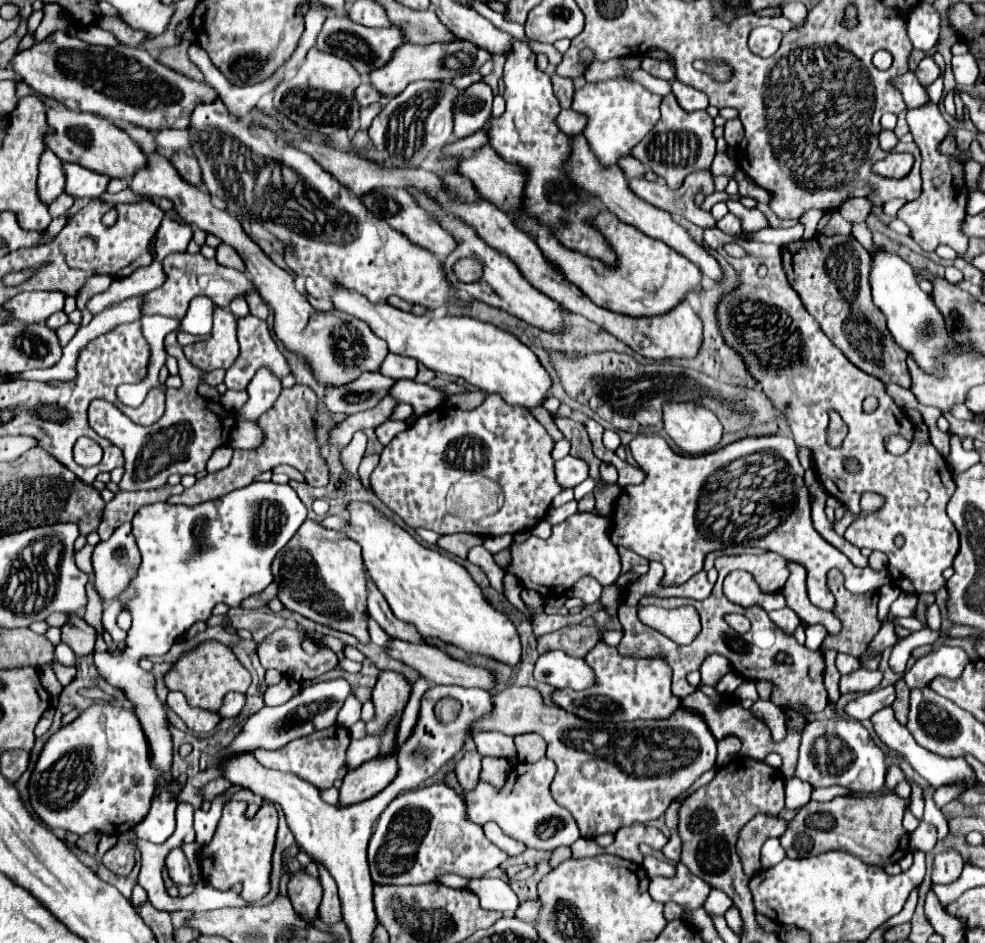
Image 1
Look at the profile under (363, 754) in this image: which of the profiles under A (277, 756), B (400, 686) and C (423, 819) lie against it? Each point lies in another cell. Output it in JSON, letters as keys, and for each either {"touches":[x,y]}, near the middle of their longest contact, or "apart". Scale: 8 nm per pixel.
{"A":{"touches":[346,755]},"B":{"touches":[375,731]},"C":"apart"}

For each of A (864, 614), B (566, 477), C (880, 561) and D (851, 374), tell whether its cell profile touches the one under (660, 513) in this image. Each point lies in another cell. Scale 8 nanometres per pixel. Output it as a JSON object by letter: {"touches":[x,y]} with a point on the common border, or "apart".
{"A":{"touches":[844,585]},"B":"apart","C":{"touches":[876,570]},"D":{"touches":[793,439]}}

